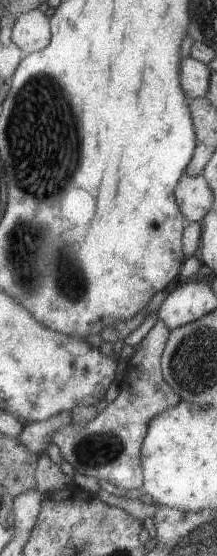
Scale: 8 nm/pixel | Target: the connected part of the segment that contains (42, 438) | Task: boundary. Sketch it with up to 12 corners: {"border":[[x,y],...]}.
{"border":[[70,411],[23,426],[17,438],[27,450],[45,453],[53,431],[69,423]]}

